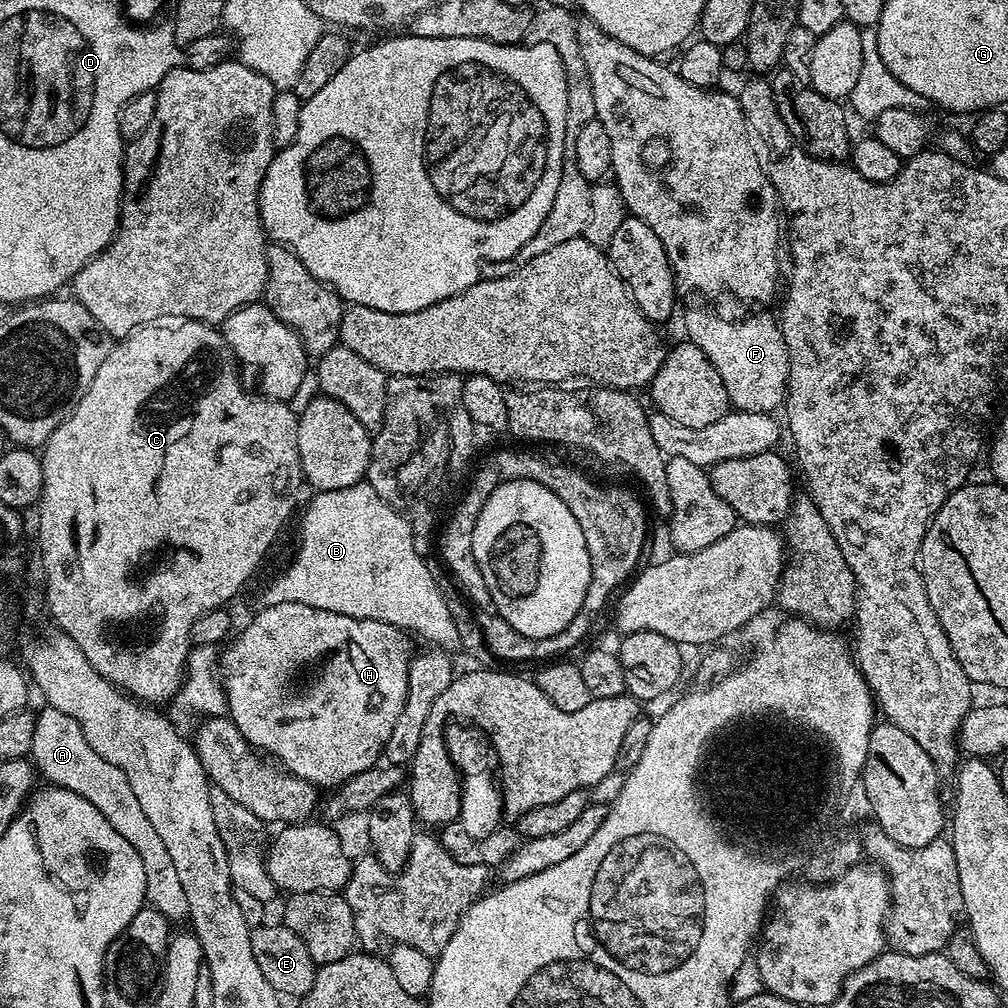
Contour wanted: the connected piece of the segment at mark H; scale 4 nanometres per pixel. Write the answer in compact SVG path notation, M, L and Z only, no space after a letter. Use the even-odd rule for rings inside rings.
M284 600L261 609L241 630L240 637L238 632L223 649L218 660L228 699L227 715L240 733L253 748L263 750L269 757L277 756L272 758L292 775L317 786L339 786L354 774L377 767L390 730L394 730L394 722L398 722L406 702L410 651L405 633L386 622L350 618L302 606L302 602Z

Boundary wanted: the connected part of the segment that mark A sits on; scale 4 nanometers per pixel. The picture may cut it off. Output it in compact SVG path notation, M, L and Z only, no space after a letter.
M41 707L41 712L35 713L34 742L30 753L31 763L37 773L44 776L49 785L66 790L74 790L86 802L91 802L100 813L106 817L106 822L138 850L138 858L142 858L142 867L146 874L145 901L151 907L157 908L170 922L184 920L188 915L186 906L186 890L182 890L182 882L174 871L174 861L166 854L166 846L154 830L153 824L146 819L138 798L134 798L134 790L130 790L130 782L126 782L126 774L118 770L118 766L110 766L106 758L94 754L90 742L82 734L82 726L70 718L70 714L62 714L62 710Z

